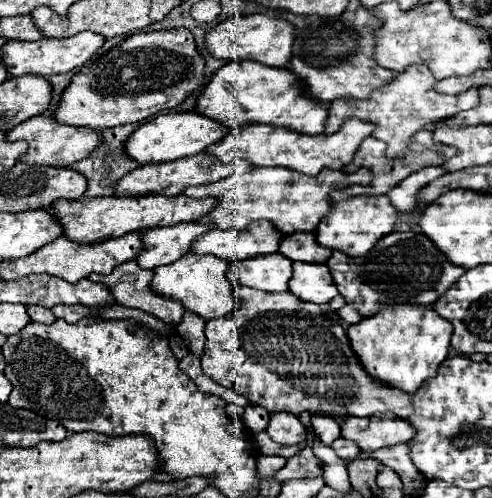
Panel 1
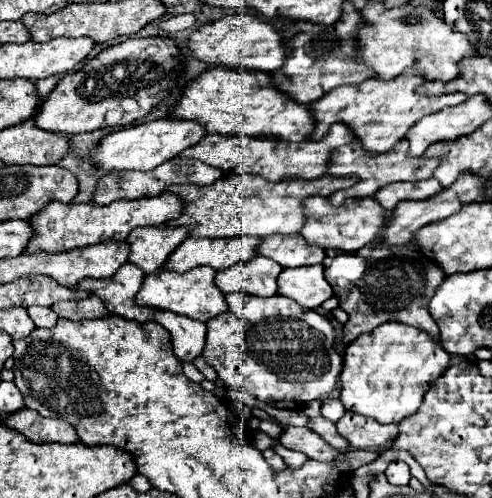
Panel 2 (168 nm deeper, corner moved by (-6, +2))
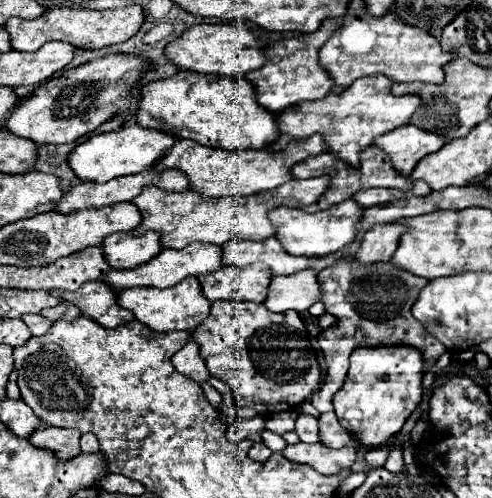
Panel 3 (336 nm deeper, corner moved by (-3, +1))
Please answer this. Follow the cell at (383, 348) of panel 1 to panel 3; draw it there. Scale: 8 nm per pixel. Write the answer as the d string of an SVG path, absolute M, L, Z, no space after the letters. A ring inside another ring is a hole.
M407 346L357 348L351 354L351 366L341 390L333 396L333 408L341 426L359 438L359 446L377 448L401 432L405 420L421 402L423 368L423 356Z

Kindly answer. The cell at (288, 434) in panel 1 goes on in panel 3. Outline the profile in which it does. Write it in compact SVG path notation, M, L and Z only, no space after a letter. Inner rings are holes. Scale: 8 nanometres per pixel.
M293 444L283 450L283 456L295 464L307 464L315 468L315 472L321 472L323 476L333 476L335 472L341 472L343 468L351 468L355 462L355 448L345 446L341 450L327 448L325 444Z

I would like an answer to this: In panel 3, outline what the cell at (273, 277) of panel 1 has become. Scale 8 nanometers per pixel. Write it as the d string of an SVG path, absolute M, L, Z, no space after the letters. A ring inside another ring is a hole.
M223 266L215 272L199 276L203 296L209 302L235 300L261 304L267 298L271 272L265 266L247 266L237 274L235 266Z

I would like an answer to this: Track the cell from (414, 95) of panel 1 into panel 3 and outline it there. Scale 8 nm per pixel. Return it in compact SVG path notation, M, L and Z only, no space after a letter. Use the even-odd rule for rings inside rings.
M375 74L375 76L355 80L341 94L331 92L323 100L285 108L283 112L277 114L279 138L273 144L269 144L267 150L283 150L293 138L307 138L313 134L321 134L327 146L327 152L331 152L335 158L339 158L341 162L349 166L359 164L359 152L371 146L371 140L375 136L381 136L399 126L405 126L411 114L421 104L419 96L393 96L391 84L393 82L387 76Z

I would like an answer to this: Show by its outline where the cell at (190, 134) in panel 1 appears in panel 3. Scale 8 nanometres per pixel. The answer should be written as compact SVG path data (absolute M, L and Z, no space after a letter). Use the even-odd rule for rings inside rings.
M127 126L127 128L119 128L117 132L91 136L83 144L75 146L67 160L69 160L71 170L75 172L75 176L79 180L107 182L107 180L113 180L113 178L119 178L119 176L129 176L129 174L149 170L159 158L165 156L165 152L173 144L175 144L175 138L169 136L167 132L147 130L147 128L141 128L141 126Z

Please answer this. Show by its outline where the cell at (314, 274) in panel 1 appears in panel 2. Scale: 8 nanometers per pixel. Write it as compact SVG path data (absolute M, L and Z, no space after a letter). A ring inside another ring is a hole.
M296 267L280 273L278 295L286 295L306 309L316 309L334 293L324 277L324 267Z

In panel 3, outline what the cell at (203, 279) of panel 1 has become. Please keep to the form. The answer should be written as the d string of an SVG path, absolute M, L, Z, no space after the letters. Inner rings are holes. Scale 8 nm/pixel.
M185 278L177 286L167 290L159 288L129 288L117 294L117 304L125 310L131 310L135 318L151 328L153 332L171 332L171 330L195 330L203 318L209 316L211 302L205 300L197 278Z

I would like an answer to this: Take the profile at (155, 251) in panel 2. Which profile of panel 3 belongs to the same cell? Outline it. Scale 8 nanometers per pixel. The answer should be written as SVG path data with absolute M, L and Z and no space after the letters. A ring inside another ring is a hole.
M117 232L103 240L101 250L111 268L137 268L157 256L161 244L157 232L145 232L139 238L129 232Z

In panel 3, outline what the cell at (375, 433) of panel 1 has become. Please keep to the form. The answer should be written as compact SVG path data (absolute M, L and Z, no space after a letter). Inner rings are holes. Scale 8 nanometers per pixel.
M335 412L319 416L319 438L329 448L343 448L343 446L357 448L355 440L351 440L351 434L347 434L345 428L341 428Z

